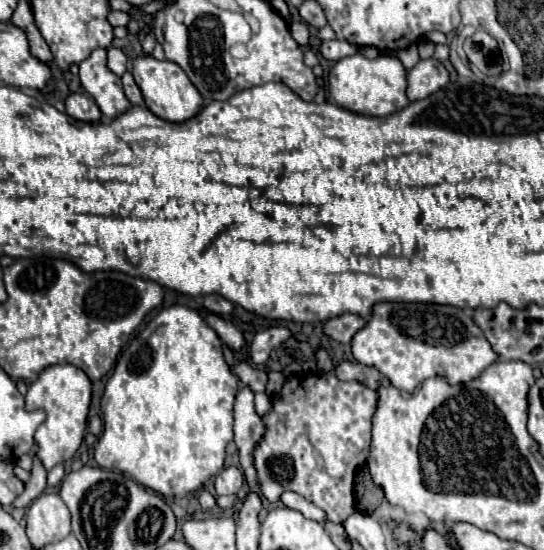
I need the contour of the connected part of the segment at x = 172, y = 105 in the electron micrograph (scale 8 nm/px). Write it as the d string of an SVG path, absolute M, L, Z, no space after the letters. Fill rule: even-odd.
M141 54L133 58L131 74L143 92L147 108L153 114L159 114L159 118L167 118L169 122L185 122L191 118L191 114L195 114L195 110L199 110L199 106L203 106L199 90L195 90L187 74L175 62L157 60L151 54Z

